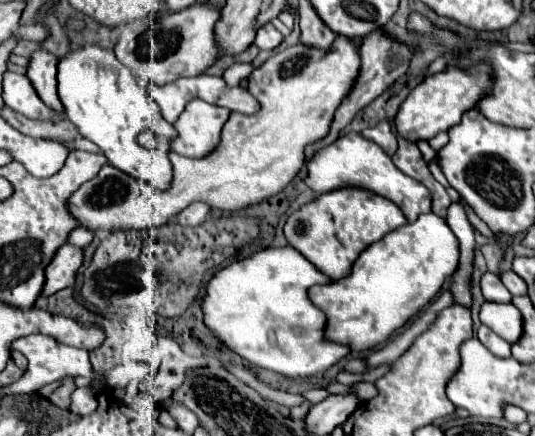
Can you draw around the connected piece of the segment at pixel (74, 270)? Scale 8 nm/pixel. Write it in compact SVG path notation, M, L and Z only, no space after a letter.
M66 243L62 249L58 249L58 253L54 255L54 263L46 267L46 285L44 285L42 297L74 285L82 263L84 263L82 247L74 247Z

